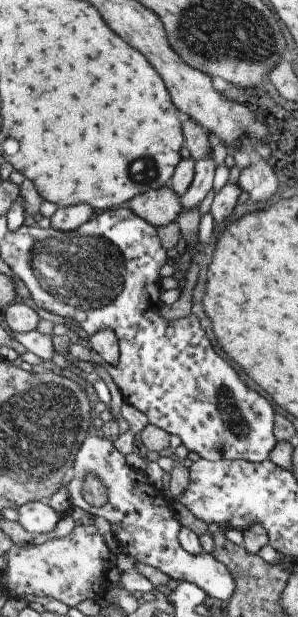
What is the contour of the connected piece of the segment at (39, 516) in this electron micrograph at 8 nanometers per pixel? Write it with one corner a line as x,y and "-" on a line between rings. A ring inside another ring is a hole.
45,501
28,502
18,506
17,522
31,534
52,532
61,519
61,515
54,511

